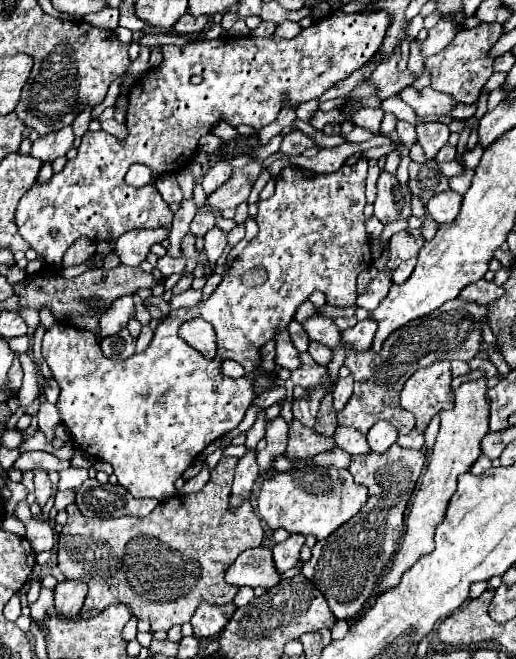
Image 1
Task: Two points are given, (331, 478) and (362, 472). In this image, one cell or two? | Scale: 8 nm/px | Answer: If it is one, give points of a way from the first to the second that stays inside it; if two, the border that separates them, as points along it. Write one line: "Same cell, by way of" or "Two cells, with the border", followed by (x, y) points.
Two cells, with the border (331, 533), (334, 533), (335, 529), (350, 521), (351, 517), (357, 515), (368, 499), (367, 487), (358, 484), (347, 469)

